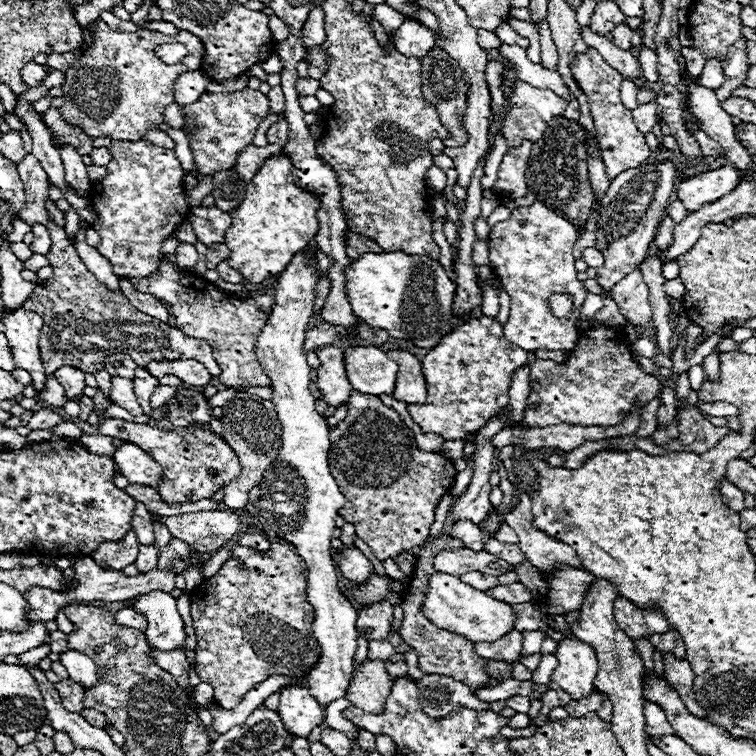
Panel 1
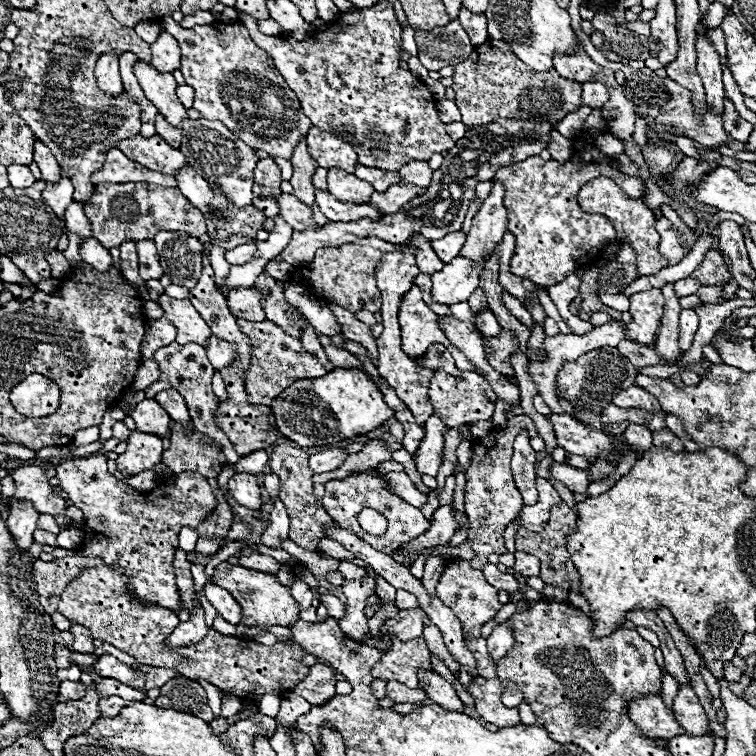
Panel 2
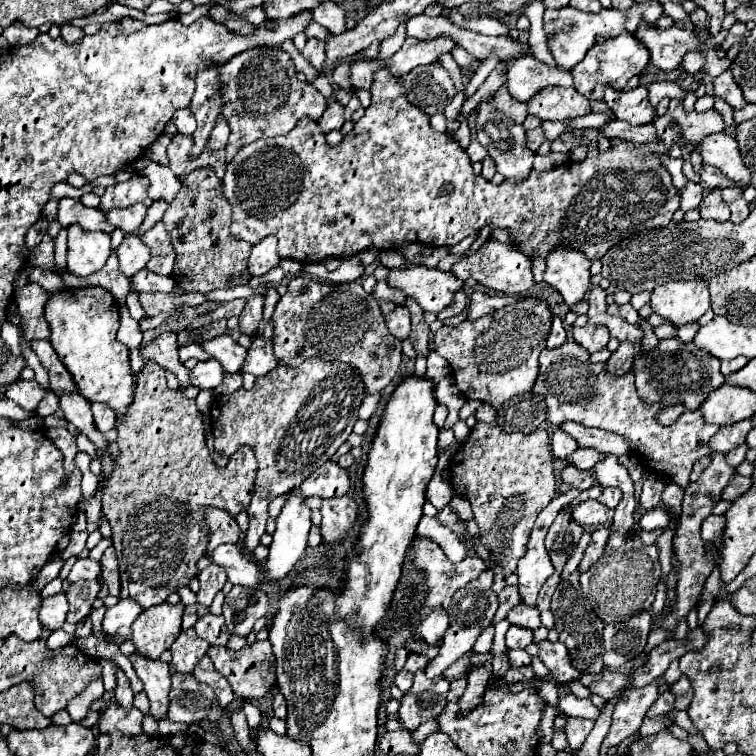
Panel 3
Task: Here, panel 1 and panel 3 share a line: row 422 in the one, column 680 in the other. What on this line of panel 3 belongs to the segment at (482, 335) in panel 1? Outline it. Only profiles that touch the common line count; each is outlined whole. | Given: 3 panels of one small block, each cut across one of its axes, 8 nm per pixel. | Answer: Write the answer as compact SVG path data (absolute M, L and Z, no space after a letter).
M564 342L560 348L544 350L540 354L540 376L532 388L548 404L548 422L562 424L574 420L582 426L602 428L624 436L632 450L644 458L646 468L656 468L670 482L686 488L690 484L690 472L698 458L710 456L708 440L720 430L716 424L704 422L704 416L696 410L686 410L672 426L660 426L656 414L658 404L644 404L636 394L634 374L628 372L622 378L614 378L606 372L606 364L592 364L590 354L576 342Z

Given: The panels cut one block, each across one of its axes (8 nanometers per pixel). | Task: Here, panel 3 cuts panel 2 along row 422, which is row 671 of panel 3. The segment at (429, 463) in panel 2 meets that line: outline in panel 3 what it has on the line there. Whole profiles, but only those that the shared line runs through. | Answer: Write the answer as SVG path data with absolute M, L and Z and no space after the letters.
M487 568L477 579L472 580L468 586L456 590L456 594L452 596L452 602L448 606L450 626L448 626L448 630L444 634L444 644L440 646L438 656L426 668L426 676L428 678L440 676L452 662L456 662L458 658L462 658L464 654L468 654L472 650L476 638L482 634L482 630L492 624L492 618L494 618L496 608L498 608L496 594L492 592L491 588L493 581L494 571L492 568Z

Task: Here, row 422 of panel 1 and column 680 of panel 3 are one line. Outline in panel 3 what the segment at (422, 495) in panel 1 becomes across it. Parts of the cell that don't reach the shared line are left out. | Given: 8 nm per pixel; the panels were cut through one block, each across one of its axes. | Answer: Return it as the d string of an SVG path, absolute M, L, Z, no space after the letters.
M678 336L660 340L654 350L638 350L634 356L632 372L636 376L636 388L640 398L648 404L660 404L660 408L684 404L688 410L698 410L700 402L708 398L708 394L724 384L724 376L720 372L720 360L712 358L712 354L704 354L696 350L694 344L682 342Z

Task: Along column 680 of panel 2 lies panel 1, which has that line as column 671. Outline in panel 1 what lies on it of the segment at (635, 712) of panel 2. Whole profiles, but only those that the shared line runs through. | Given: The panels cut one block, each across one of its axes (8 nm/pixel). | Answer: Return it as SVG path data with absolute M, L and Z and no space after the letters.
M646 702L644 704L644 718L646 718L646 734L648 736L664 736L674 734L672 726L666 722L666 714L660 706Z

